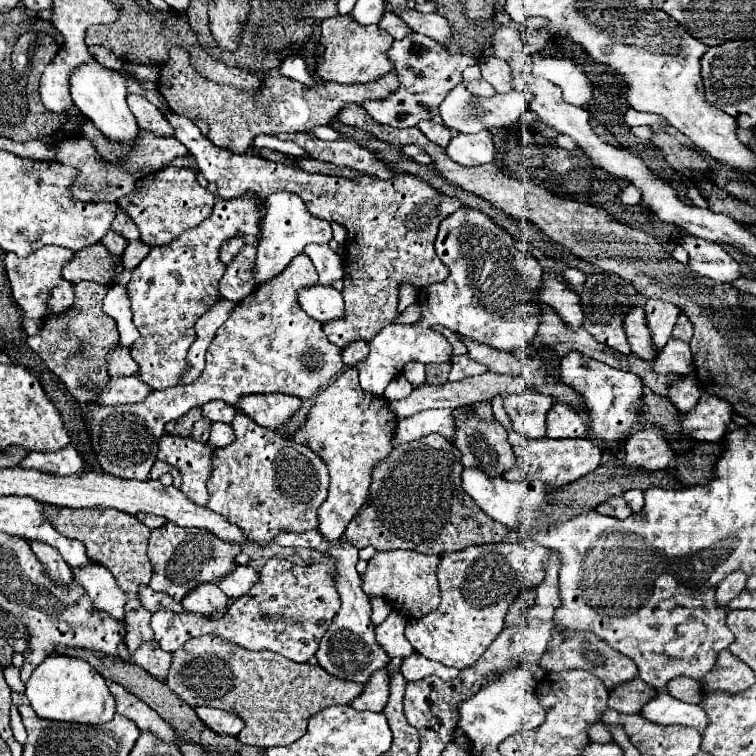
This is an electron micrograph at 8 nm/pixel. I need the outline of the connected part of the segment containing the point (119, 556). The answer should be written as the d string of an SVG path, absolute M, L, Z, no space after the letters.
M47 504L43 514L57 532L61 532L63 536L81 540L85 544L85 548L87 548L89 560L95 562L95 564L105 566L113 574L113 578L117 580L119 588L127 594L125 628L129 628L129 632L125 636L125 642L127 642L129 652L133 654L143 640L153 638L153 630L149 626L151 612L141 608L141 602L139 602L139 596L137 596L139 586L145 586L151 580L151 562L147 558L147 540L149 540L151 528L143 526L131 514L125 514L121 510L109 510L109 508L73 510L73 508L65 508L65 506Z

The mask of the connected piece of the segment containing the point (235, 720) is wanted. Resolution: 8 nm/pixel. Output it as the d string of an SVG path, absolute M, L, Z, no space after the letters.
M199 706L197 716L215 732L219 734L239 734L243 728L243 720L235 712L225 712L209 706Z

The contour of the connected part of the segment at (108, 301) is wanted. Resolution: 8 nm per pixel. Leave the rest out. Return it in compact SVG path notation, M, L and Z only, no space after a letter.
M109 286L109 292L103 300L103 312L113 316L113 320L117 322L117 328L119 328L119 334L121 334L121 346L131 346L139 332L133 324L133 314L131 314L131 308L129 308L129 298L127 298L127 292L123 286Z

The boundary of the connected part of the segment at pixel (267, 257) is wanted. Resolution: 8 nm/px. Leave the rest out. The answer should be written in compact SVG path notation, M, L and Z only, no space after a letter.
M275 192L267 200L267 212L261 222L263 238L257 246L257 262L255 262L255 280L257 284L277 276L297 254L305 250L307 244L329 244L333 240L333 230L329 220L321 220L317 216L309 216L305 202L293 192Z

